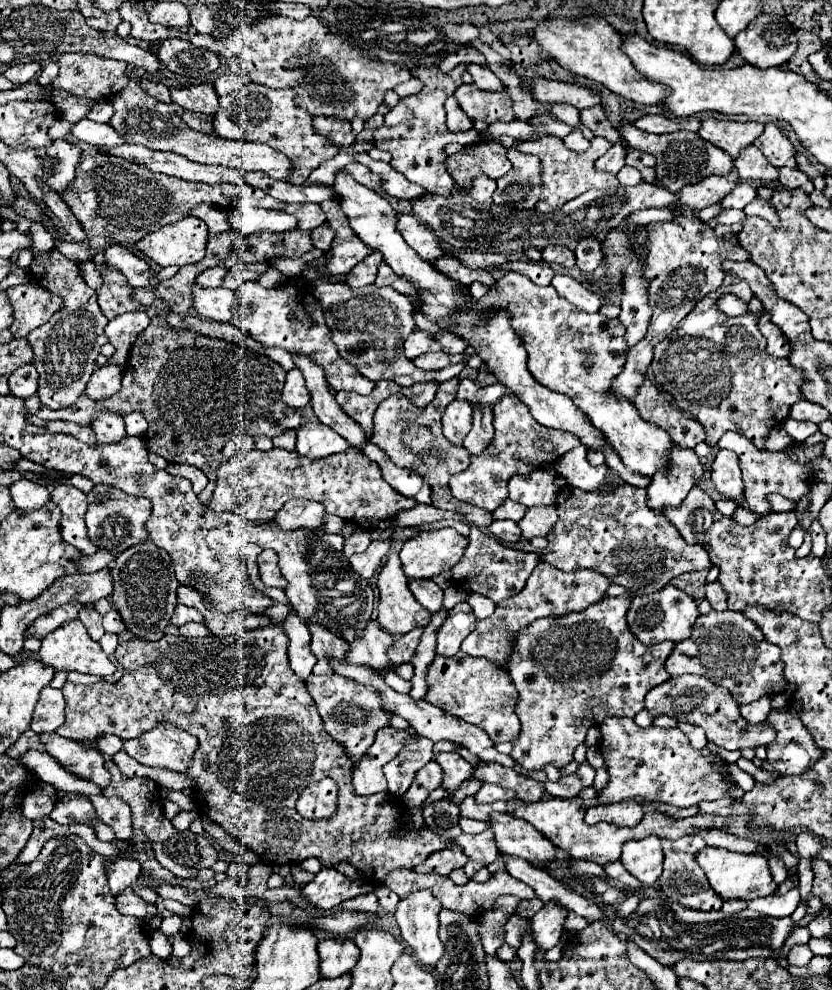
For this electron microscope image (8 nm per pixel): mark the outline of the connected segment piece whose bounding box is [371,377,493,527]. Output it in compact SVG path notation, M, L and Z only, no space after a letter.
M451 379L439 385L435 399L427 407L416 407L406 396L401 393L391 395L389 399L385 399L377 413L375 413L375 427L373 427L373 435L371 441L375 441L375 445L379 445L379 449L383 449L383 453L387 453L387 457L399 465L399 467L407 467L415 473L419 473L431 487L431 501L435 507L439 509L449 509L449 511L457 511L461 513L467 523L477 525L477 527L487 527L493 517L489 511L473 507L469 503L457 501L451 491L449 491L449 479L451 475L467 469L469 465L469 453L465 447L459 445L451 445L443 433L441 433L441 415L447 405L455 399L455 389L459 385L459 379Z

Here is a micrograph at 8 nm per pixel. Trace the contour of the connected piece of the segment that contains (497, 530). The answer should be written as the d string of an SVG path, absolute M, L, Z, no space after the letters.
M493 521L489 525L489 531L503 543L513 543L513 541L519 541L521 537L521 531L513 521Z

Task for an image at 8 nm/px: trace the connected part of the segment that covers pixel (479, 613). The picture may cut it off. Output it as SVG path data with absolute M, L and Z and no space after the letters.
M469 593L467 603L471 605L477 619L487 619L495 611L495 603L489 597L481 597L479 593Z

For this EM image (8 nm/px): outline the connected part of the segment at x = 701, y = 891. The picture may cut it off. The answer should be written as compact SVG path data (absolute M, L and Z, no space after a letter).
M691 835L691 837L681 837L681 839L675 839L675 841L661 841L661 845L663 845L663 853L665 853L663 875L659 877L661 893L665 897L669 897L671 901L677 901L679 905L689 907L689 909L697 909L697 911L711 911L711 909L717 911L717 909L721 909L723 899L717 897L715 891L711 891L703 869L695 861L697 853L705 847L705 841L697 835Z

